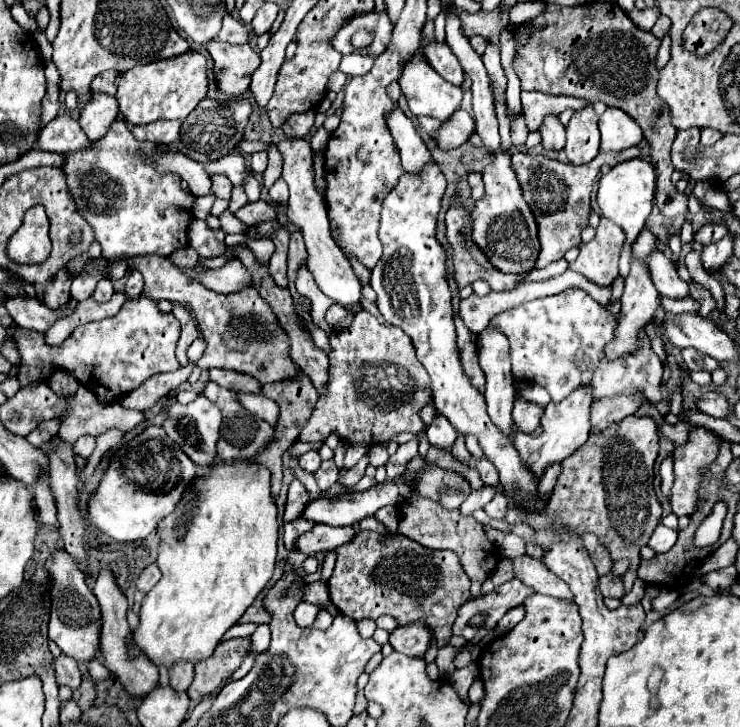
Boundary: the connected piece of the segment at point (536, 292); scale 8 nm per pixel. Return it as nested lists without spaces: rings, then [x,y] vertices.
[[[565,271],[563,275],[557,275],[557,277],[553,277],[553,279],[547,279],[547,281],[535,281],[535,283],[521,283],[521,285],[517,285],[517,289],[511,289],[511,291],[501,291],[491,293],[491,295],[487,295],[487,297],[479,297],[479,295],[471,295],[471,297],[467,297],[467,299],[463,299],[461,301],[461,305],[459,305],[459,311],[461,311],[461,317],[463,317],[463,321],[465,321],[465,325],[469,327],[469,331],[473,331],[473,333],[481,333],[487,325],[489,325],[489,321],[491,321],[491,317],[495,315],[495,313],[501,313],[501,311],[507,311],[509,309],[513,309],[521,303],[525,303],[525,301],[531,301],[531,299],[537,299],[537,297],[545,297],[545,295],[555,295],[555,293],[561,293],[563,289],[569,289],[569,287],[579,287],[579,289],[585,289],[597,303],[607,303],[609,301],[609,295],[611,295],[611,287],[597,287],[595,283],[589,283],[589,281],[585,281],[585,277],[583,275],[579,275],[579,273],[573,273],[573,271]]]

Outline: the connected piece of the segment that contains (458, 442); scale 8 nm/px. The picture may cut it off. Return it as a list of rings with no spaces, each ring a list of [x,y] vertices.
[[[457,432],[457,437],[456,440],[454,441],[451,453],[456,460],[460,461],[465,465],[468,465],[471,459],[471,454],[468,452],[466,448],[465,437],[463,434]]]

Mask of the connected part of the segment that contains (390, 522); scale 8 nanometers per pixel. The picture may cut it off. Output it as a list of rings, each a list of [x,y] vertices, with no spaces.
[[[385,506],[375,513],[375,517],[378,521],[386,525],[386,527],[388,527],[390,530],[397,530],[398,521],[396,516],[396,507]]]

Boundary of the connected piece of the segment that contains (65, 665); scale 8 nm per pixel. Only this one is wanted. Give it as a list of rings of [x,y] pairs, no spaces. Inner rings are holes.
[[[61,655],[53,659],[53,669],[55,669],[55,679],[59,685],[69,685],[75,689],[81,683],[81,671],[75,659]]]

